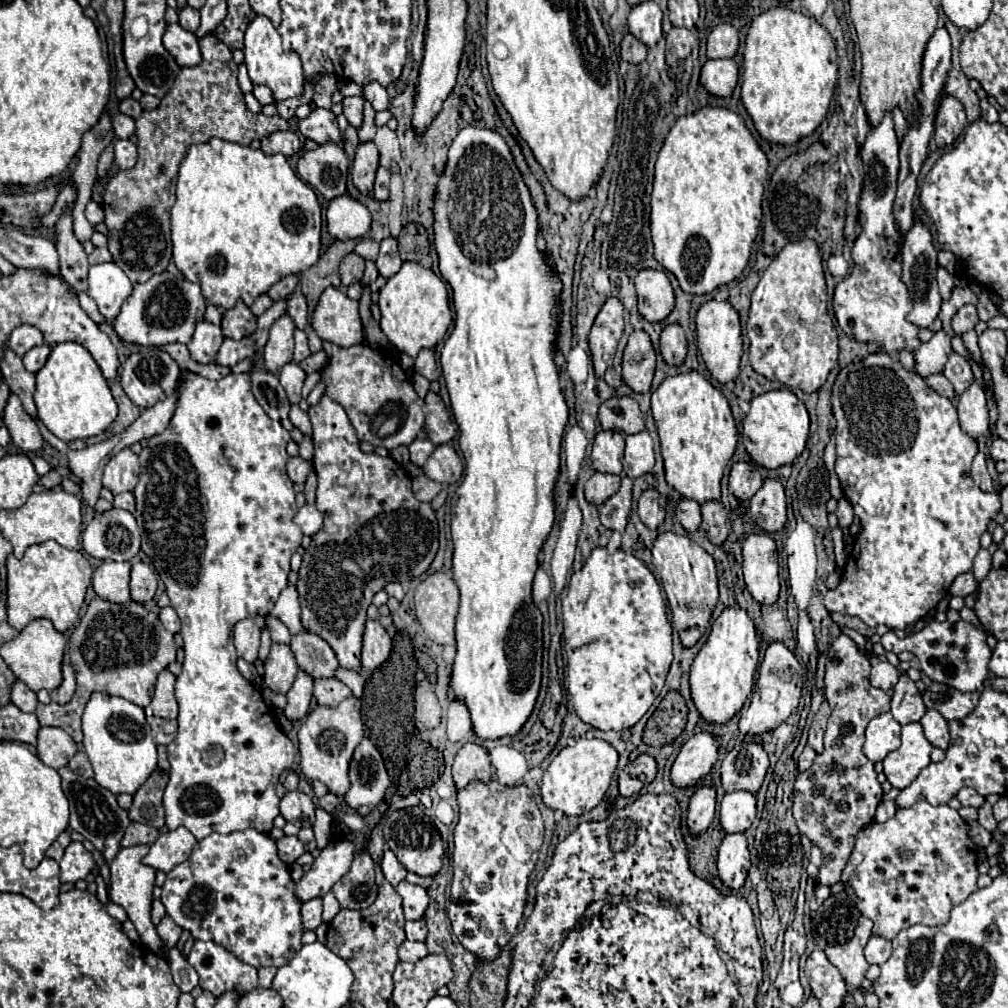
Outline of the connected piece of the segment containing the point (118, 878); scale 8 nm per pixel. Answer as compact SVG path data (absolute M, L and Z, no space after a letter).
M137 844L137 846L131 846L131 848L121 848L119 854L115 856L115 860L111 862L111 888L109 888L109 898L115 902L115 904L121 904L129 916L129 920L133 922L135 930L139 932L141 936L141 942L153 952L159 956L161 948L163 948L163 942L157 934L157 928L155 924L151 922L151 896L153 896L153 888L155 888L155 868L151 866L145 866L141 862L141 858L147 854L149 846L145 844Z

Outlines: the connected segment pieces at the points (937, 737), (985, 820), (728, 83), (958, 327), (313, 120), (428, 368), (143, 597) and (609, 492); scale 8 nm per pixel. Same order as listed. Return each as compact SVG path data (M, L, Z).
M927 710L925 716L919 720L919 724L923 726L925 738L933 746L947 750L947 746L949 746L949 724L937 710Z
M985 800L985 804L977 810L979 812L979 818L977 818L977 822L983 826L983 828L987 828L989 832L993 832L995 828L997 828L997 820L993 818L993 812L991 812L991 804Z
M723 58L723 60L707 60L701 70L701 86L717 96L717 98L727 98L733 94L739 78L739 68L735 60Z
M965 304L957 310L957 314L953 316L951 320L951 326L953 326L953 332L955 334L965 334L967 330L973 330L975 324L979 322L979 316L977 316L977 308L973 304Z
M315 108L307 118L299 120L299 130L305 138L315 140L317 144L341 142L337 118L331 110L325 110L325 108Z
M423 348L419 356L415 358L415 372L425 376L427 380L437 380L439 378L439 368L435 362L435 354L431 348Z
M141 560L133 562L133 568L131 568L131 600L145 604L145 602L153 600L155 592L157 592L155 570Z
M595 472L585 484L585 498L589 504L599 506L619 490L619 484L621 484L619 476Z

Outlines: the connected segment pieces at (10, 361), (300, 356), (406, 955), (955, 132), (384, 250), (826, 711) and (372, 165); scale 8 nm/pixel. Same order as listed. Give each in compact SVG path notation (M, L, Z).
M5 350L3 362L1 362L1 372L9 384L9 390L15 392L25 408L25 412L37 420L37 408L33 402L33 392L35 392L35 374L27 372L21 358L13 350Z
M295 328L295 358L293 358L293 362L299 364L299 362L305 360L309 354L311 354L311 352L309 352L309 346L307 346L307 336L305 336L305 332L299 330L299 328Z
M405 940L399 948L399 958L403 962L417 962L427 956L427 946L423 942L409 942Z
M945 96L937 118L935 118L935 144L937 148L949 148L955 144L955 140L963 134L965 128L965 110L963 104L953 98L953 96Z
M385 238L381 242L381 250L379 250L379 256L375 260L375 266L377 266L377 272L383 276L383 278L391 278L393 274L399 272L401 268L401 258L399 258L399 252L397 252L397 240L395 238Z
M823 702L821 708L819 708L819 712L815 714L815 718L813 718L813 722L811 722L811 728L809 728L809 740L807 740L807 744L809 744L817 754L823 752L823 732L825 732L829 714L831 714L831 708L829 708L827 702Z
M359 142L355 150L355 160L351 168L351 176L355 186L361 192L371 192L373 190L373 180L375 180L375 170L379 166L379 152L373 142Z

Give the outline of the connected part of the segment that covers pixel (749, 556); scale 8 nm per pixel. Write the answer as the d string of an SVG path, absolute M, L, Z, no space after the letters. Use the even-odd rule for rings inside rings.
M751 534L743 542L743 578L749 594L763 606L771 606L779 596L779 566L777 546L769 534Z

